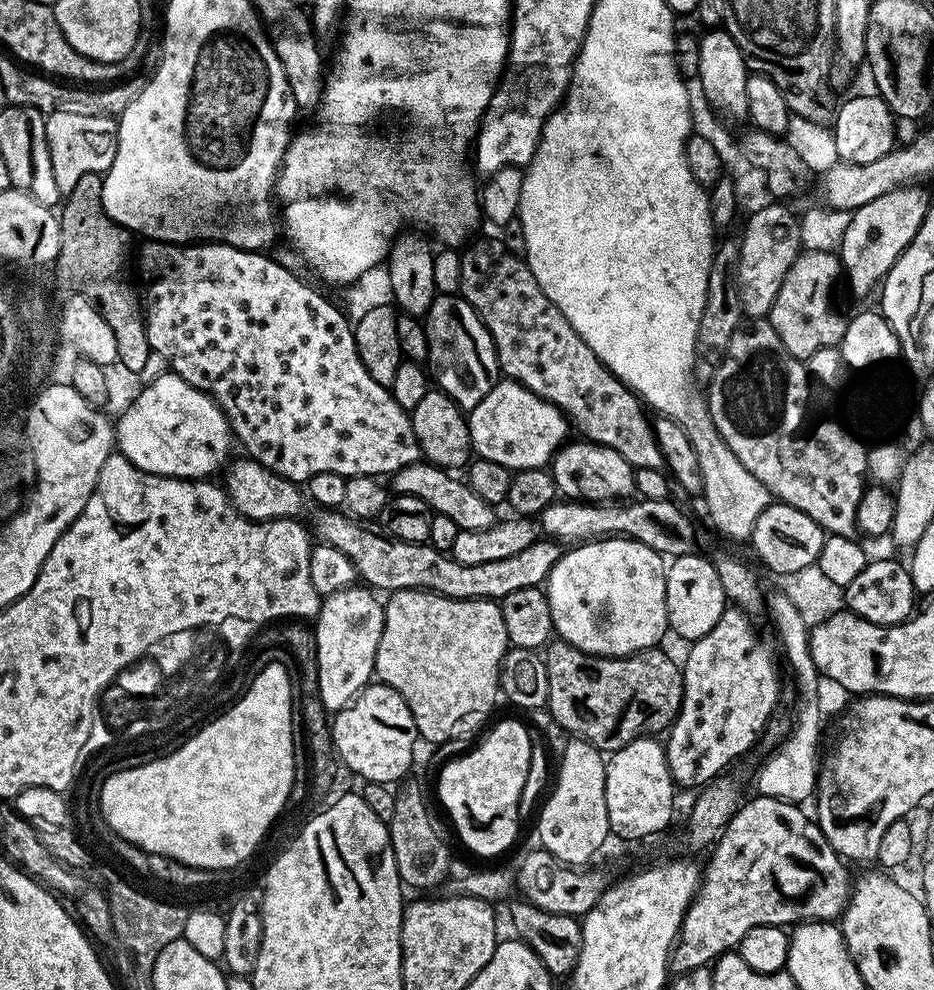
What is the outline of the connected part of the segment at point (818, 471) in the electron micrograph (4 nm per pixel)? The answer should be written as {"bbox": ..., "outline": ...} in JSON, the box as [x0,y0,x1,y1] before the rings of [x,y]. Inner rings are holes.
{"bbox":[706,318,868,536],"outline":[[[748,318],[734,330],[723,360],[716,365],[712,385],[706,388],[708,413],[726,446],[734,450],[738,462],[766,486],[779,503],[789,504],[802,514],[810,514],[825,533],[834,536],[857,535],[856,515],[866,489],[868,448],[832,420],[815,420],[808,413],[810,385],[805,361],[782,346],[782,338],[766,318]]]}

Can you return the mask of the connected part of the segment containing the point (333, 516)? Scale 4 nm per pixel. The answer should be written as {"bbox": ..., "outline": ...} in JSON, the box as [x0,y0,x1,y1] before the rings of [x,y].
{"bbox":[310,510,562,602],"outline":[[[320,510],[317,513],[312,524],[310,523],[315,539],[321,544],[329,544],[342,550],[342,554],[346,554],[346,558],[350,558],[350,562],[356,567],[357,577],[365,585],[376,590],[385,588],[385,593],[388,594],[401,592],[403,588],[423,588],[426,592],[437,592],[440,596],[449,596],[455,600],[495,600],[499,602],[506,594],[514,594],[514,590],[541,587],[548,579],[548,571],[556,565],[556,561],[562,555],[559,543],[545,542],[543,539],[537,538],[533,544],[526,546],[526,550],[521,550],[519,554],[514,554],[510,558],[498,558],[496,562],[482,562],[478,566],[462,566],[462,562],[451,559],[448,552],[440,552],[433,548],[431,543],[415,544],[388,535],[379,523],[357,520],[340,510]]]}

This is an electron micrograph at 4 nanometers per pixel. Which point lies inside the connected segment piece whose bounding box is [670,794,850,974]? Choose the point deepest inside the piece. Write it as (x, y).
(771, 865)

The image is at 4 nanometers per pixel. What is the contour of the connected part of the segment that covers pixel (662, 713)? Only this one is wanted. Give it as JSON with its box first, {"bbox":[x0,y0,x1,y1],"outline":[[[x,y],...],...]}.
{"bbox":[546,639,684,754],"outline":[[[557,639],[549,643],[546,648],[546,674],[550,682],[547,712],[565,732],[592,744],[602,754],[622,750],[639,736],[655,737],[663,733],[672,727],[680,712],[684,674],[677,661],[675,664],[666,653],[660,651],[659,647],[654,647],[636,652],[633,656],[591,656],[588,652],[570,646],[565,640]]]}

